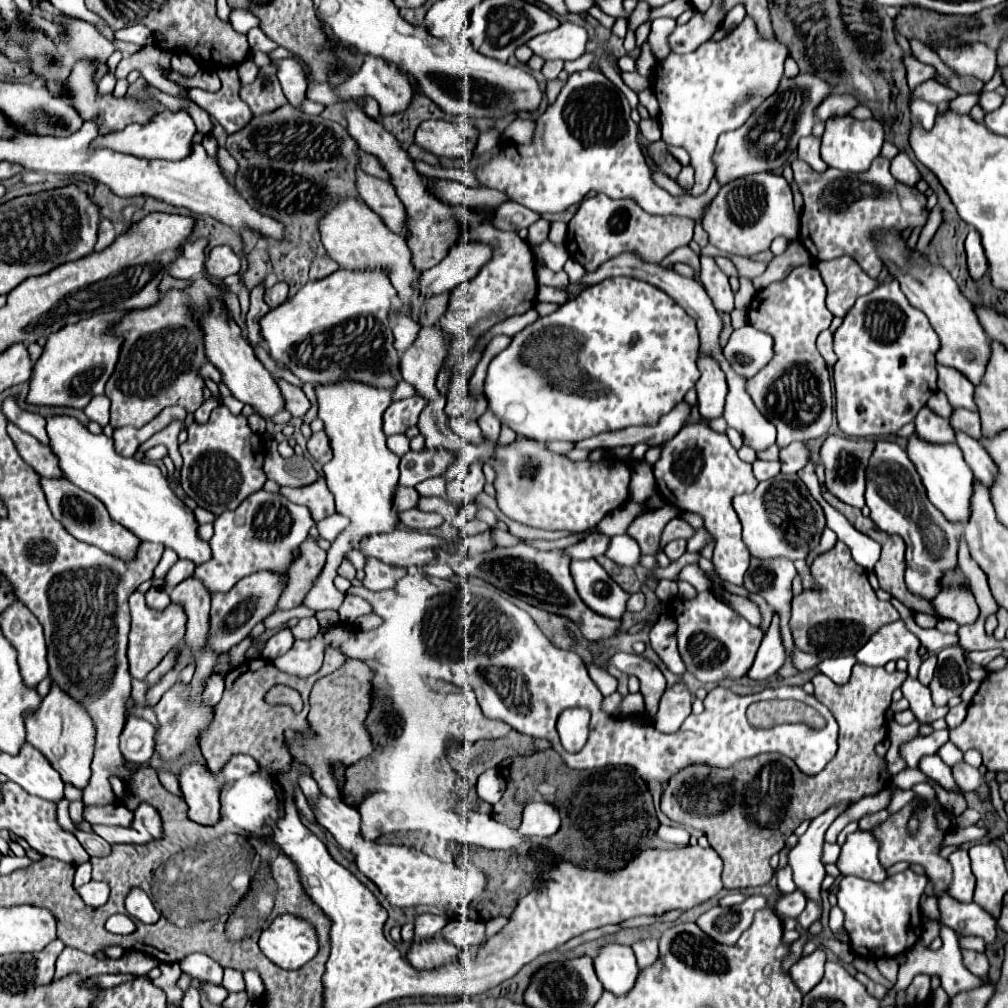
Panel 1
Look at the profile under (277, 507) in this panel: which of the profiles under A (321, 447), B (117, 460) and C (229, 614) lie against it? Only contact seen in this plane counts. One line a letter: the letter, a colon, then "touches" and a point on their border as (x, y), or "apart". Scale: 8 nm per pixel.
A: apart
B: touches (211, 555)
C: touches (248, 576)

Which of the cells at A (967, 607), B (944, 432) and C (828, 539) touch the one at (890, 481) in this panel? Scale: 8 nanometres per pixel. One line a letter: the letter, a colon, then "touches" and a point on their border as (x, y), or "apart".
A: touches (937, 593)
B: apart
C: apart

